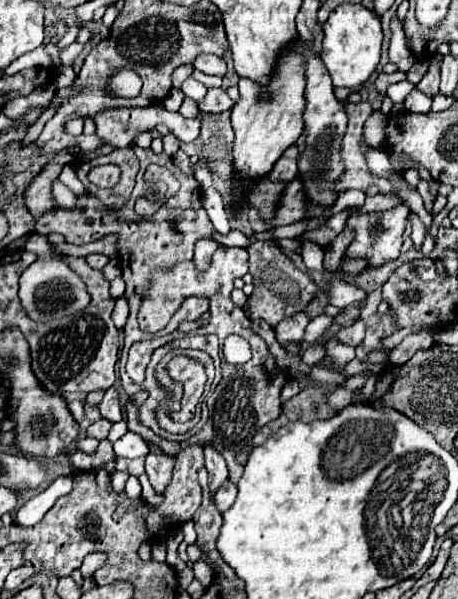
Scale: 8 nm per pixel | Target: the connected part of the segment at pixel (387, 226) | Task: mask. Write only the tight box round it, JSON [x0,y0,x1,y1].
[346,204,410,268]

